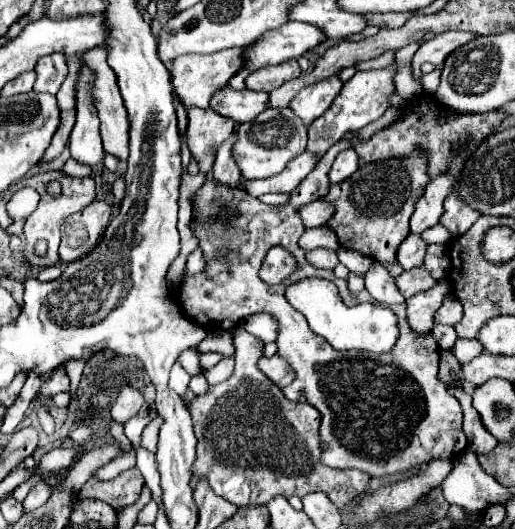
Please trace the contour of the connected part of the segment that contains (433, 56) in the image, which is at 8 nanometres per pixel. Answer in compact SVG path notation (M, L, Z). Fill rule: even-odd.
M446 31L436 35L432 41L426 41L420 45L413 58L412 68L414 79L421 84L423 73L421 72L422 63L432 63L436 67L444 65L448 53L456 51L460 45L466 45L468 41L476 39L478 35L468 33L468 31Z

